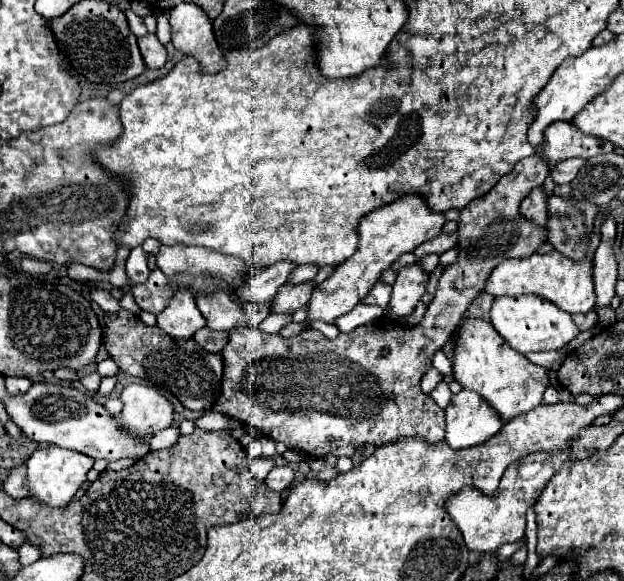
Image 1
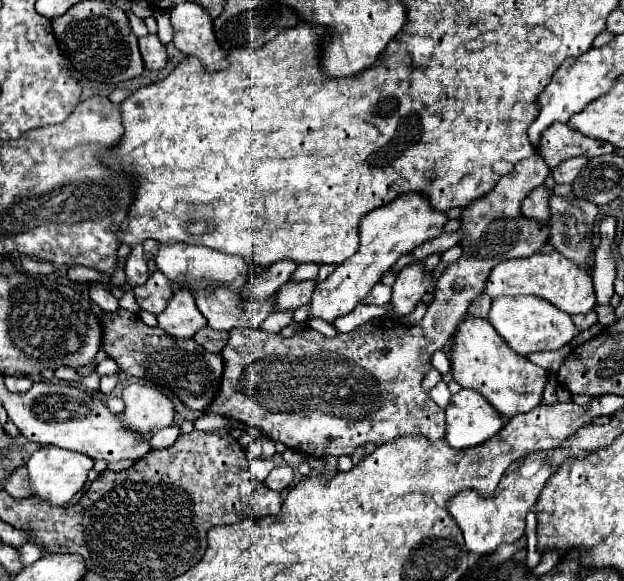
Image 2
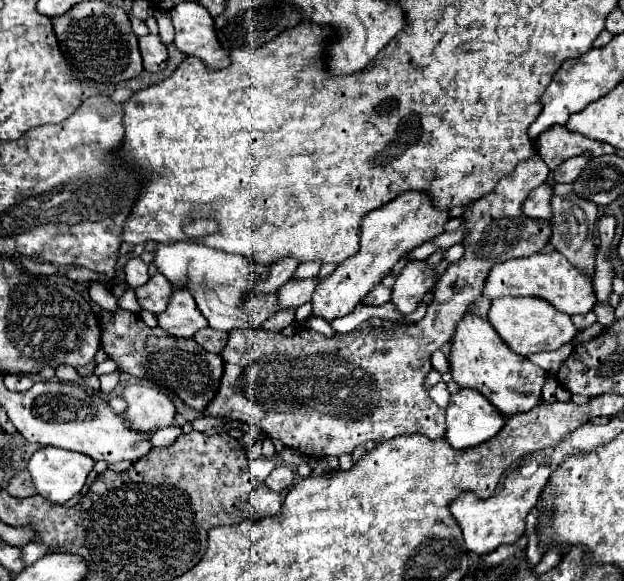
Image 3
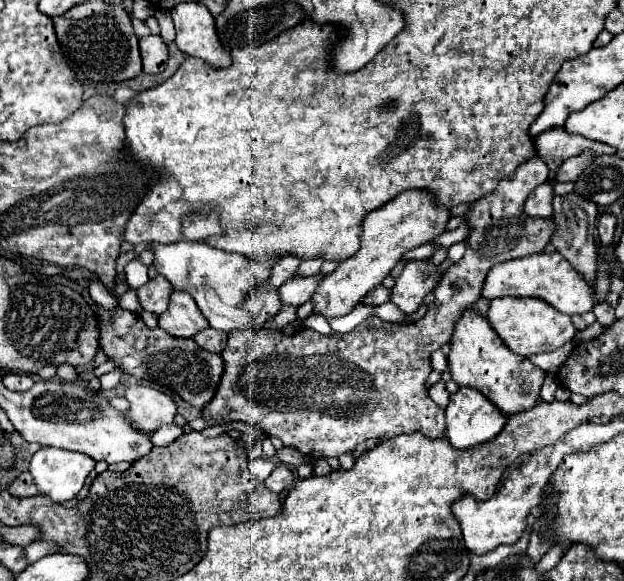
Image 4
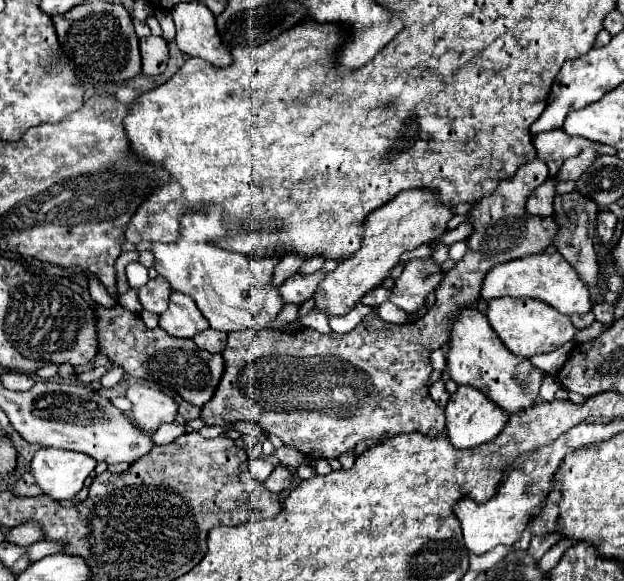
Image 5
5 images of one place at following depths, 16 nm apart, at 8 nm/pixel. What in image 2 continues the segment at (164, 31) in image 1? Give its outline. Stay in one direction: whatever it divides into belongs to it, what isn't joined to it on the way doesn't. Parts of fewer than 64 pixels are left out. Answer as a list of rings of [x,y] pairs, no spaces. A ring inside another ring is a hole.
[[[158,10],[158,12],[154,12],[154,18],[158,20],[158,38],[160,38],[160,42],[162,44],[172,42],[174,32],[172,32],[172,24],[170,24],[170,14]]]

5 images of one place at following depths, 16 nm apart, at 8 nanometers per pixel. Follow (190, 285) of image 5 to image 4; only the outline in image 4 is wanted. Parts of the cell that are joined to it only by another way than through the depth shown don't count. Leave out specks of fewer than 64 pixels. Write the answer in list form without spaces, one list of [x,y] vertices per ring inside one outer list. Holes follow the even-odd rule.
[[[212,210],[206,216],[184,216],[182,224],[182,238],[174,244],[140,244],[142,250],[150,248],[154,252],[154,266],[158,274],[162,274],[174,290],[186,292],[194,298],[204,318],[210,322],[214,330],[232,332],[232,330],[262,330],[282,308],[278,290],[264,290],[264,292],[252,292],[252,286],[266,284],[272,264],[276,260],[258,262],[250,260],[242,254],[224,252],[220,248],[214,248],[206,244],[208,238],[220,236],[222,224],[220,224],[220,212]]]

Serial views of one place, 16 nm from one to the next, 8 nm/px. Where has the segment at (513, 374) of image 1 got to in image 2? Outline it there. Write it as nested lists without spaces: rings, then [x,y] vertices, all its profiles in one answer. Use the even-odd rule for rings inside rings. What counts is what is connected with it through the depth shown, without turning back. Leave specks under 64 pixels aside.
[[[470,314],[460,320],[452,336],[450,362],[454,382],[458,382],[462,388],[480,392],[506,420],[520,412],[528,412],[542,402],[542,390],[548,380],[548,372],[528,362],[526,356],[512,352],[512,348],[508,348],[508,344],[496,336],[496,330],[488,320]]]

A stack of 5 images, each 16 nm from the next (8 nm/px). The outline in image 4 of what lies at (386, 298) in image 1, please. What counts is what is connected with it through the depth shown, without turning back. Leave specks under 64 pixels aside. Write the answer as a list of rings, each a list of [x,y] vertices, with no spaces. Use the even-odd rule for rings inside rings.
[[[376,286],[372,292],[368,292],[368,296],[364,296],[362,302],[368,306],[380,306],[386,300],[390,300],[390,290],[384,286]]]

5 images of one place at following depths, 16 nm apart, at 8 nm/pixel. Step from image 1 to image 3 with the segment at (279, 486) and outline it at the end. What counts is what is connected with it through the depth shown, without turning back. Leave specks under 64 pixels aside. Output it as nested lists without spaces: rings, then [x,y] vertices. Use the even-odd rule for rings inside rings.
[[[276,466],[276,468],[270,472],[270,476],[266,478],[264,484],[266,484],[270,490],[274,490],[274,492],[282,492],[282,490],[290,488],[292,482],[294,482],[294,472],[292,472],[292,468],[290,468],[290,466]]]

